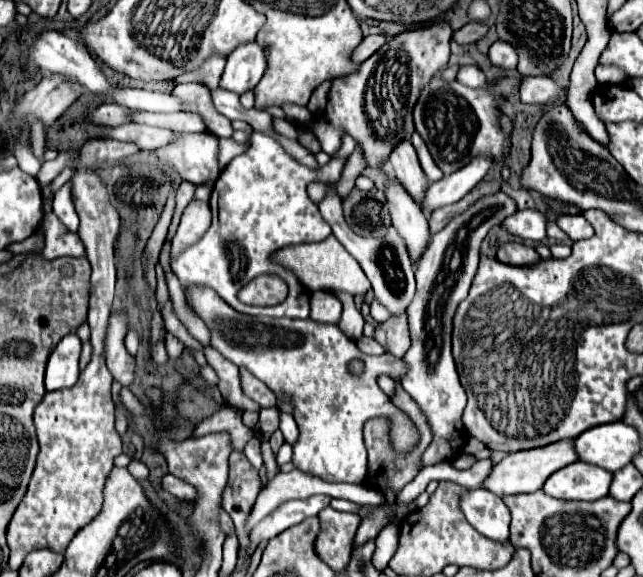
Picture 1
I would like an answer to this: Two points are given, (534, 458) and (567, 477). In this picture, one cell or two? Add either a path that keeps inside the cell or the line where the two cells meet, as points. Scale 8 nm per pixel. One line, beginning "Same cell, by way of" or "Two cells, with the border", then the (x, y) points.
Two cells, with the border (542, 490), (545, 481), (553, 473), (577, 461)

